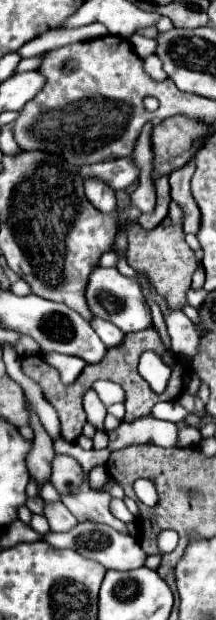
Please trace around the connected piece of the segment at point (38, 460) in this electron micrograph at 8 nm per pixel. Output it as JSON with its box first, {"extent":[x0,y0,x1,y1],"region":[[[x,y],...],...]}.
{"extent":[27,409,55,485],"region":[[[31,409],[31,427],[35,429],[35,439],[33,439],[33,449],[27,455],[27,469],[31,479],[37,481],[37,485],[45,485],[51,475],[51,461],[55,457],[53,451],[53,441],[43,429],[37,413]]]}

